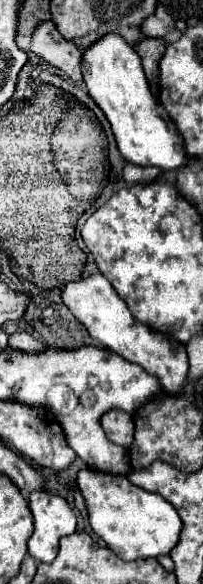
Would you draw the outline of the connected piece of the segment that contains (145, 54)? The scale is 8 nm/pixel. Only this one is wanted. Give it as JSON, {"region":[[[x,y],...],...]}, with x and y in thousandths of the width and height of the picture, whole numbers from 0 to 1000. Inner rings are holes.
{"region":[[[724,63],[665,77],[665,87],[695,98],[714,128],[744,146],[773,146],[773,108],[783,108],[793,94],[813,91],[813,80],[823,80],[823,74],[803,67],[724,67]]]}

